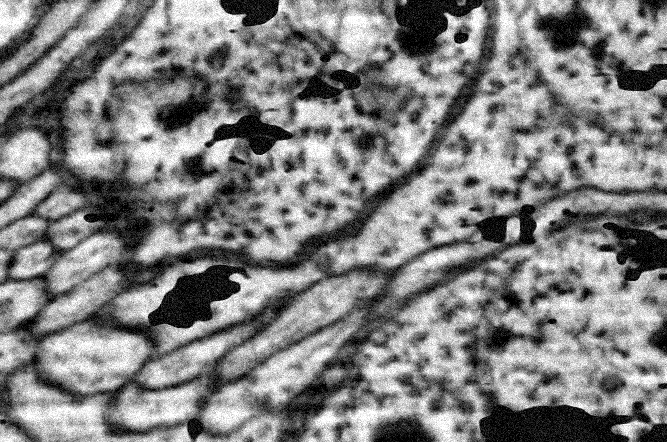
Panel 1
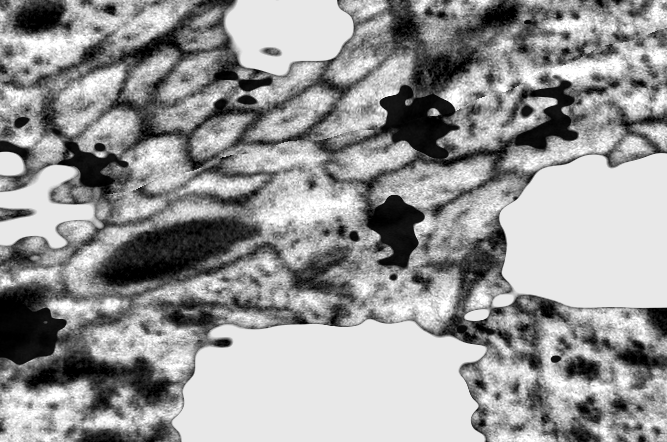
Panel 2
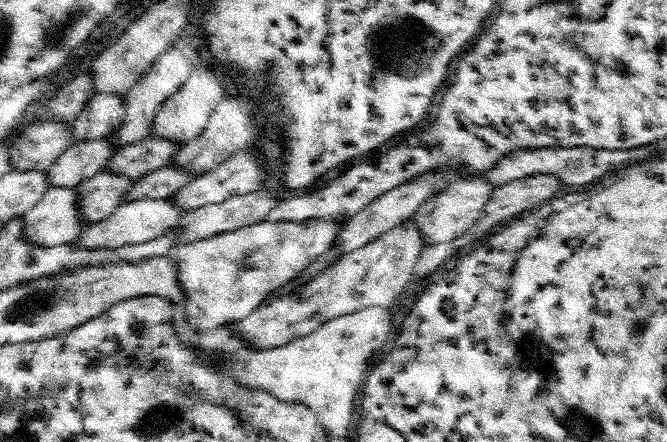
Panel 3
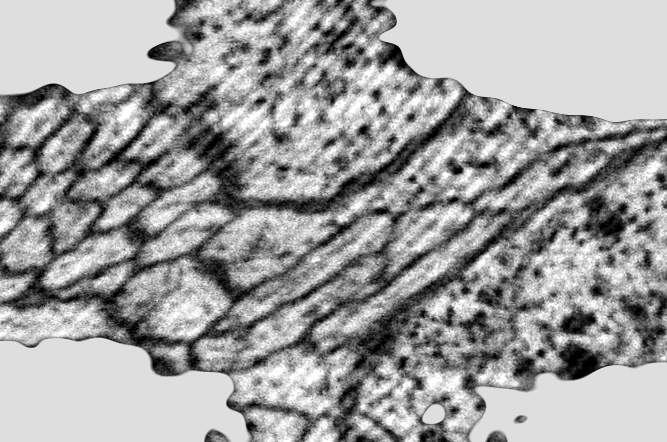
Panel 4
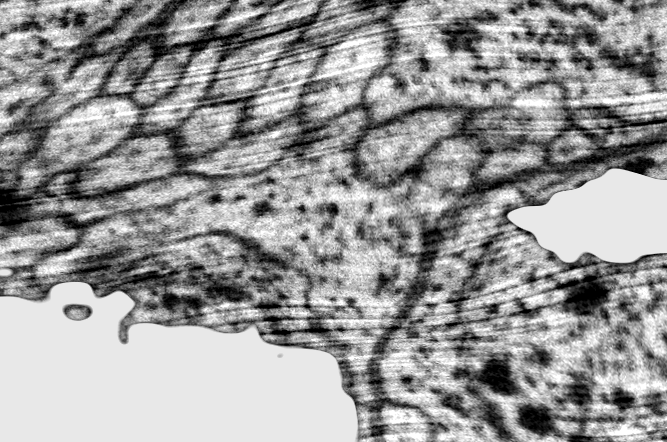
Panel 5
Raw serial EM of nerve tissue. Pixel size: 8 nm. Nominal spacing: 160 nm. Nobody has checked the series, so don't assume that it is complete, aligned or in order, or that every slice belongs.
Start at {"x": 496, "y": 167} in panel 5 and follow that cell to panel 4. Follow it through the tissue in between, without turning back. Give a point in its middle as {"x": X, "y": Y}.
{"x": 424, "y": 229}

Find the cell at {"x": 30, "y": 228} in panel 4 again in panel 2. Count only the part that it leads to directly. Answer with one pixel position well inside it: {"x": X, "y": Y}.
{"x": 145, "y": 169}

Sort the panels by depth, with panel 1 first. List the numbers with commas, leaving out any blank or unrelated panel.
1, 4, 3, 2, 5

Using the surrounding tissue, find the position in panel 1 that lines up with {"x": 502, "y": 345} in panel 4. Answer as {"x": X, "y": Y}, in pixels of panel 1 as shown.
{"x": 452, "y": 383}

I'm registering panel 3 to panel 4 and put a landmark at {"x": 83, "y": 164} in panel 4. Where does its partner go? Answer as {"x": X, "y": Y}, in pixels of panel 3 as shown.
{"x": 82, "y": 161}

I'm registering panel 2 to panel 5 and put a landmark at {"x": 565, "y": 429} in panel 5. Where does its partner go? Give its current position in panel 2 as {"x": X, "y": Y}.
{"x": 602, "y": 433}

